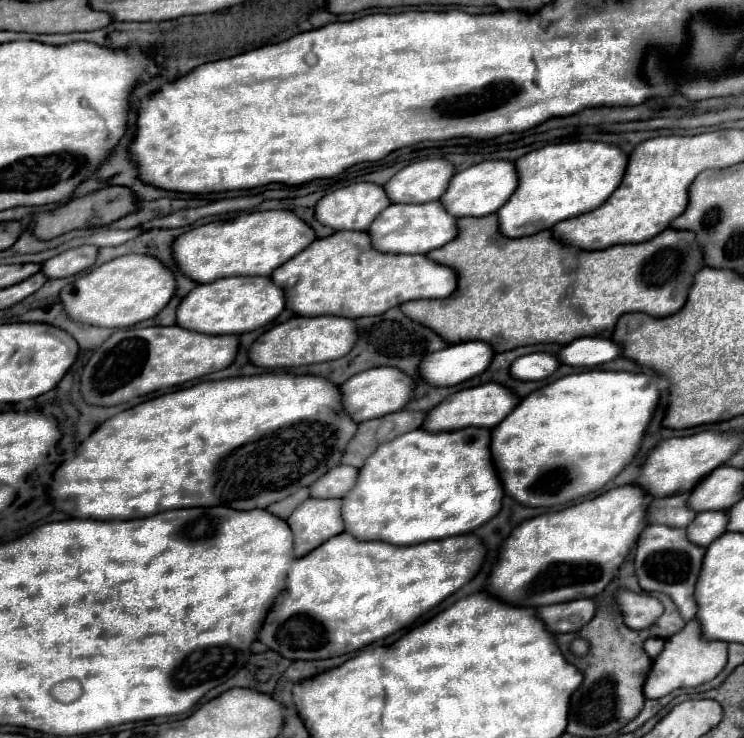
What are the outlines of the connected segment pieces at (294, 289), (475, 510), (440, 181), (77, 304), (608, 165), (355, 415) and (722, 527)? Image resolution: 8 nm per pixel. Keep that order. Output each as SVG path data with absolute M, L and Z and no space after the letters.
M337 231L313 241L305 251L277 267L271 279L285 289L287 307L295 315L365 317L403 305L411 299L443 299L455 291L451 267L431 263L425 255L381 253L371 245L369 233Z
M481 427L457 431L409 431L389 443L383 443L375 455L359 469L357 485L343 499L345 531L361 541L387 541L395 545L415 545L431 539L473 533L501 511L503 485L491 463L491 431Z
M423 159L395 173L385 191L393 203L429 203L443 195L451 175L455 167L447 159Z
M123 255L93 267L87 275L61 291L61 301L67 315L79 323L99 327L131 327L139 321L155 317L167 307L175 295L177 283L169 267L151 255Z
M601 141L551 143L523 155L515 161L515 165L519 165L519 187L497 211L501 233L513 239L525 237L551 229L559 221L593 211L615 191L619 179L623 179L623 163L627 163L627 153L617 145Z
M375 367L375 369L363 371L363 373L347 379L341 385L341 393L343 393L345 411L351 415L353 421L363 423L363 421L377 419L387 413L395 413L395 411L405 409L407 403L413 399L415 381L413 381L413 377L407 377L397 367Z
M703 511L695 517L695 523L687 527L689 539L701 547L709 547L717 537L727 531L727 513L725 511Z

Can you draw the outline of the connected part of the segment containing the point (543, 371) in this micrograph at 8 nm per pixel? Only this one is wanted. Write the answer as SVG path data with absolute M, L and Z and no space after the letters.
M531 353L519 357L511 365L511 375L521 381L539 381L551 377L561 365L559 357L553 353Z

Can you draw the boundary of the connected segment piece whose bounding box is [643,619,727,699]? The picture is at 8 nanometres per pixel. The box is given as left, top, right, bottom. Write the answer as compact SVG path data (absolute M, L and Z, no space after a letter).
M697 619L689 621L679 633L665 641L665 649L653 661L651 673L645 681L643 693L647 699L661 699L681 687L699 687L715 679L727 665L727 643L725 641L707 641Z

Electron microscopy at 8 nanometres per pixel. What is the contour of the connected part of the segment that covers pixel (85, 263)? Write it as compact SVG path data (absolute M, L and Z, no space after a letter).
M81 245L81 247L75 247L75 249L69 249L69 251L63 251L55 257L51 257L49 261L43 263L41 271L49 277L49 275L77 275L85 269L89 269L95 259L97 259L97 253L99 253L99 247L95 245Z

